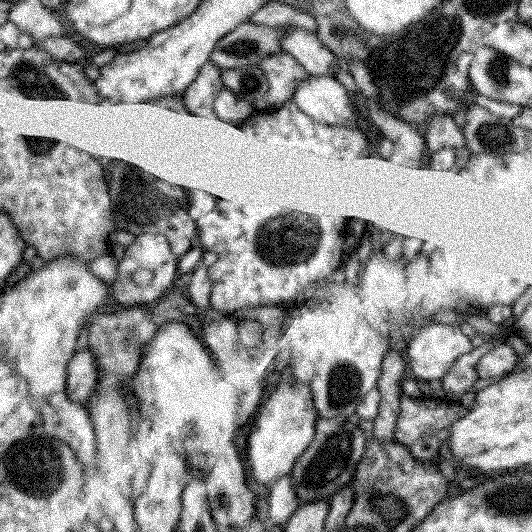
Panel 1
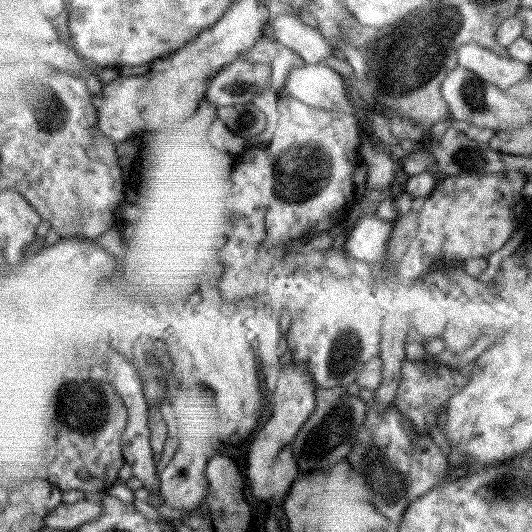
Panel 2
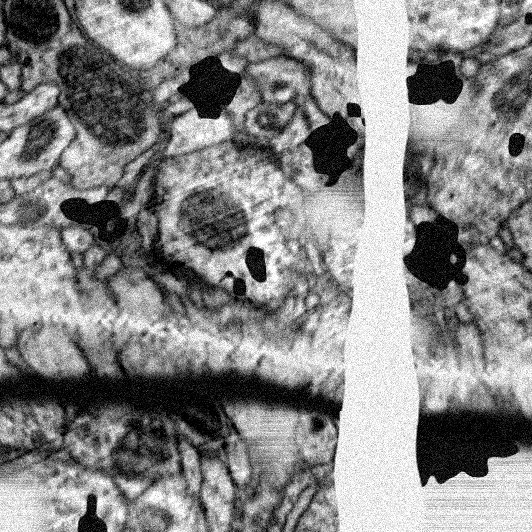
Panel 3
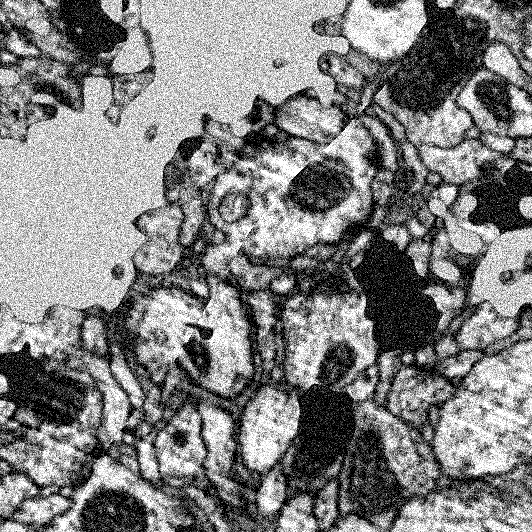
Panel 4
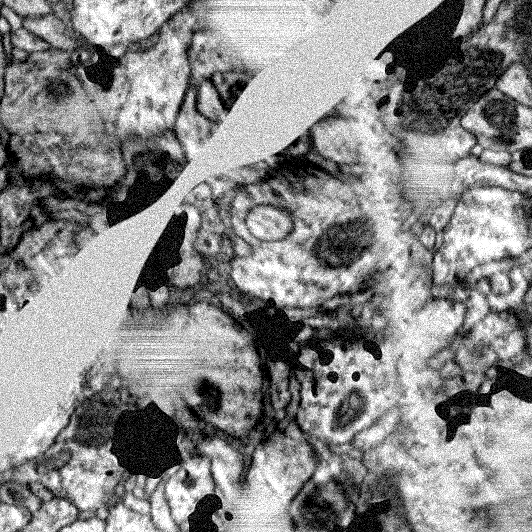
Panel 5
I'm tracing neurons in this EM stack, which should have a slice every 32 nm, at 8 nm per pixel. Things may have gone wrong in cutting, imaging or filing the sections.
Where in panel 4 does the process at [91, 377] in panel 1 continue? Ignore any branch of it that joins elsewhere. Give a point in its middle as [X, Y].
[95, 329]

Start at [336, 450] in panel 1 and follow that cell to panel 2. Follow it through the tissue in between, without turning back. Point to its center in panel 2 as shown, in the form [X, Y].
[328, 437]

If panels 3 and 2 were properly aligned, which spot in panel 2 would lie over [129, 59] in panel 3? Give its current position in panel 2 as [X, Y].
[388, 17]

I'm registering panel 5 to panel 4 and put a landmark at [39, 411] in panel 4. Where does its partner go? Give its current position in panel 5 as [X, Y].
[79, 436]

